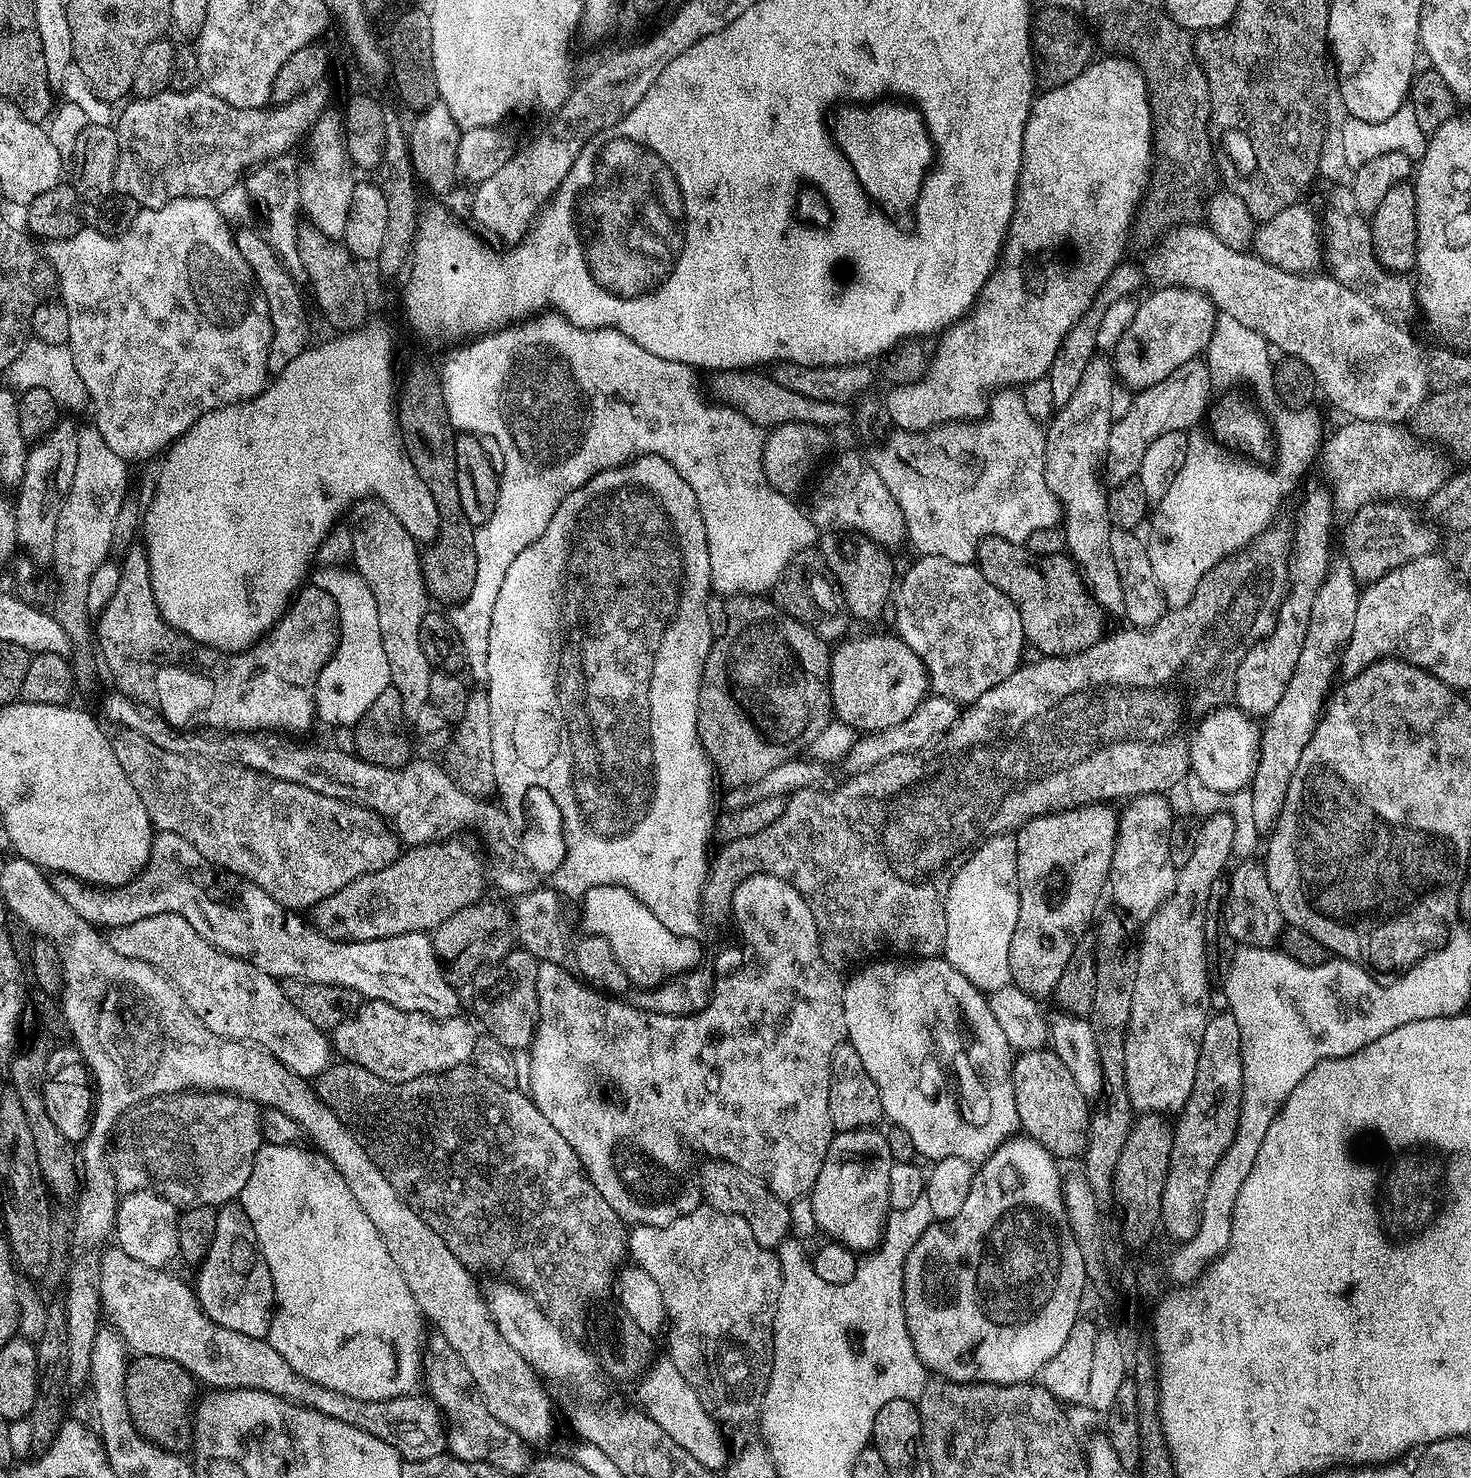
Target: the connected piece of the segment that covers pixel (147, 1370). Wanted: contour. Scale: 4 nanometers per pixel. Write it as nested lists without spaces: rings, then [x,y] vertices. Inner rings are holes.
[[[136,1356],[127,1365],[124,1374],[124,1398],[130,1418],[141,1436],[152,1444],[157,1444],[162,1450],[184,1454],[192,1447],[192,1423],[190,1407],[192,1400],[192,1384],[194,1378],[182,1365],[166,1358],[154,1358],[153,1356]]]

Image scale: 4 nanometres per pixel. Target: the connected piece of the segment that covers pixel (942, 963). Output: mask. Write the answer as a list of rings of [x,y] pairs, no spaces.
[[[880,958],[852,974],[844,986],[847,1043],[858,1050],[870,1078],[874,1078],[885,1117],[910,1134],[917,1153],[928,1162],[942,1158],[983,1162],[998,1146],[1013,1139],[1020,1128],[1012,1085],[1014,1050],[990,1014],[987,995],[943,958],[912,958],[907,962]]]

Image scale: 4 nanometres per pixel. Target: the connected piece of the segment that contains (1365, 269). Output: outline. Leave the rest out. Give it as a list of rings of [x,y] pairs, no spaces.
[[[1347,183],[1340,184],[1328,192],[1322,212],[1322,260],[1326,265],[1327,275],[1333,276],[1346,290],[1354,290],[1358,298],[1366,298],[1394,323],[1404,326],[1412,315],[1418,312],[1418,297],[1413,281],[1407,275],[1387,272],[1376,257],[1372,245],[1372,229],[1365,213],[1358,210],[1354,194]]]

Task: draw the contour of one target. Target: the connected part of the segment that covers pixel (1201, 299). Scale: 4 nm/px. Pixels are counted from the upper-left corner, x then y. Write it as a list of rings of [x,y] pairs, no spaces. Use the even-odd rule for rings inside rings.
[[[1157,287],[1152,291],[1156,292],[1137,303],[1134,322],[1126,326],[1126,334],[1114,349],[1114,371],[1128,390],[1152,388],[1170,378],[1178,366],[1186,366],[1207,349],[1214,333],[1217,310],[1210,298],[1189,288]]]

